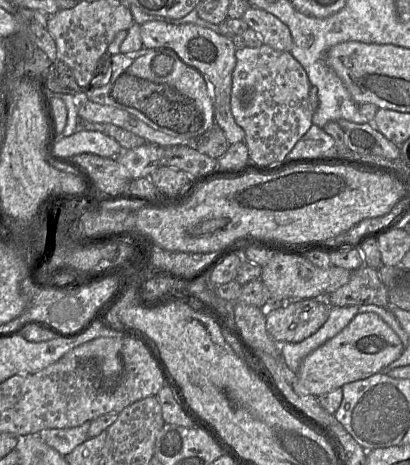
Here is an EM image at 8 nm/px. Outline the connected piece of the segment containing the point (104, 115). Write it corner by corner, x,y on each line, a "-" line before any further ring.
85,93
73,96
79,117
95,123
110,123
123,128
147,140
148,143
159,146
175,146
197,138
177,138
153,129
129,112
108,105
90,101

